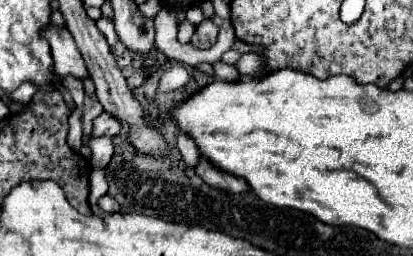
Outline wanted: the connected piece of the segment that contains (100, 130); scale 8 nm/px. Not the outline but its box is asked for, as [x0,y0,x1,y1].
[91,112,121,138]

